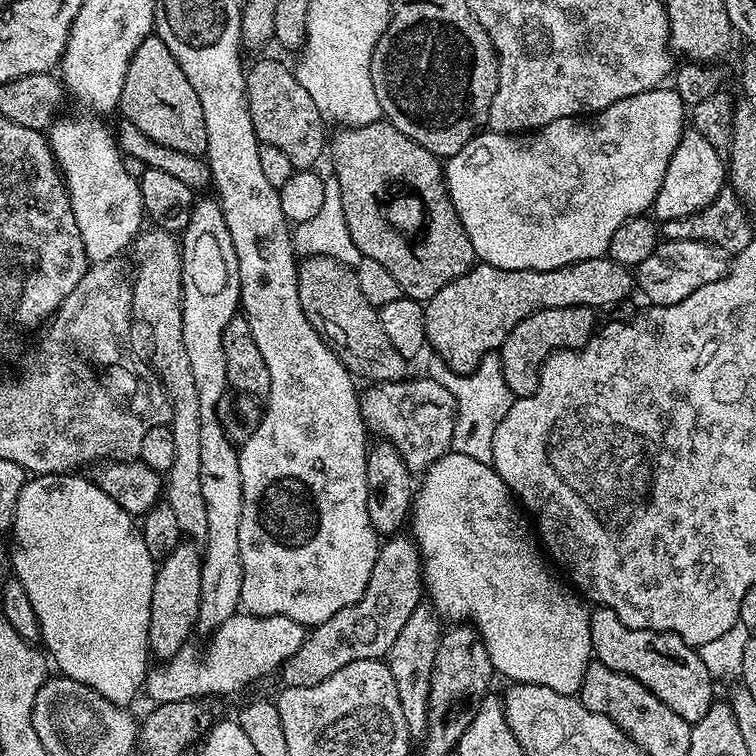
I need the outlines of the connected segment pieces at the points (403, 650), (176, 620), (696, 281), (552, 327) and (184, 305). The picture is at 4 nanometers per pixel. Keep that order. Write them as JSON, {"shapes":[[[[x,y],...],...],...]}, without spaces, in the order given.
{"shapes":[[[[421,606],[406,618],[394,646],[390,646],[386,663],[390,674],[394,674],[394,686],[398,686],[398,702],[402,702],[402,715],[406,717],[408,735],[420,742],[428,730],[428,699],[430,698],[430,670],[434,670],[434,654],[440,645],[442,620],[431,607]]],[[[181,542],[167,558],[159,561],[154,578],[154,590],[150,598],[150,630],[148,631],[148,650],[157,661],[163,662],[178,654],[178,650],[189,643],[188,635],[194,630],[197,631],[200,618],[198,606],[202,598],[201,563],[201,549],[192,542]]],[[[664,240],[656,245],[654,254],[643,260],[634,270],[634,284],[652,306],[677,304],[682,302],[698,286],[706,282],[718,282],[718,278],[728,275],[730,260],[725,253],[713,244],[701,240]]],[[[584,306],[543,308],[518,322],[518,326],[510,330],[506,342],[498,351],[502,374],[513,397],[534,394],[534,390],[540,385],[540,372],[544,369],[544,362],[552,353],[584,347],[585,342],[594,334],[592,316],[593,309]]],[[[197,199],[193,203],[190,222],[182,233],[180,269],[182,342],[186,346],[186,358],[190,358],[190,370],[197,374],[224,374],[226,354],[222,350],[222,334],[237,315],[241,301],[238,254],[234,254],[234,242],[230,242],[230,230],[226,230],[226,218],[220,209],[219,199]]]]}

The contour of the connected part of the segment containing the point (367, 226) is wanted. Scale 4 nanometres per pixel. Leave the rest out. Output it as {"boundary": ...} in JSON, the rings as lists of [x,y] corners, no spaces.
{"boundary":[[[387,120],[344,126],[330,140],[330,156],[336,167],[336,188],[340,191],[340,212],[344,215],[343,231],[354,238],[361,256],[374,258],[386,266],[398,281],[401,293],[412,300],[427,302],[442,286],[466,274],[477,263],[474,246],[448,196],[441,157],[430,154]]]}

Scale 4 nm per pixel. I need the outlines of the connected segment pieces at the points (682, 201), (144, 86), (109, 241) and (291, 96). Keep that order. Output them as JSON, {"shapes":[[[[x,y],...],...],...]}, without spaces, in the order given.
{"shapes":[[[[689,127],[682,134],[674,154],[670,158],[670,166],[666,166],[666,178],[662,178],[662,186],[652,204],[651,211],[657,221],[677,220],[683,216],[693,216],[700,212],[726,186],[726,160],[721,149],[710,146],[698,130]]],[[[153,34],[147,36],[140,43],[138,50],[130,58],[130,66],[126,70],[126,82],[122,82],[122,94],[118,112],[123,119],[134,122],[142,134],[162,146],[170,146],[187,156],[197,158],[204,156],[206,150],[206,122],[202,118],[202,102],[198,102],[198,94],[194,94],[194,86],[190,86],[190,78],[182,74],[182,66],[170,54],[166,42],[162,42],[159,36]]],[[[64,116],[53,120],[51,128],[47,129],[46,135],[48,137],[48,145],[52,147],[52,154],[56,157],[57,167],[60,169],[64,178],[64,187],[68,190],[68,197],[70,198],[70,206],[74,210],[74,222],[78,222],[78,230],[82,234],[82,246],[86,246],[86,254],[92,264],[101,264],[107,260],[115,260],[121,254],[120,251],[124,247],[131,245],[136,237],[142,231],[140,223],[146,220],[146,213],[144,211],[144,203],[142,202],[142,194],[140,193],[140,181],[132,172],[127,168],[129,165],[126,163],[126,157],[121,152],[120,147],[116,144],[116,137],[111,127],[107,128],[102,121],[96,116]]],[[[260,60],[256,65],[247,69],[248,77],[248,105],[250,106],[250,122],[254,122],[256,138],[261,144],[278,146],[286,158],[290,158],[293,169],[312,170],[317,167],[320,155],[326,152],[326,136],[324,140],[324,127],[326,121],[321,116],[314,98],[306,94],[306,86],[298,82],[295,71],[284,64],[279,64],[276,60]]]]}

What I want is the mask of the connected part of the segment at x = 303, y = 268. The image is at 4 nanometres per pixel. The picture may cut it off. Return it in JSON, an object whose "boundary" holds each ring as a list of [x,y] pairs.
{"boundary":[[[307,256],[299,263],[297,272],[299,305],[302,306],[303,313],[317,332],[328,341],[329,347],[353,377],[365,376],[368,382],[400,382],[407,377],[404,375],[410,368],[409,361],[398,352],[382,330],[379,309],[367,301],[365,294],[358,287],[355,271],[349,265],[338,263],[329,256]]]}

